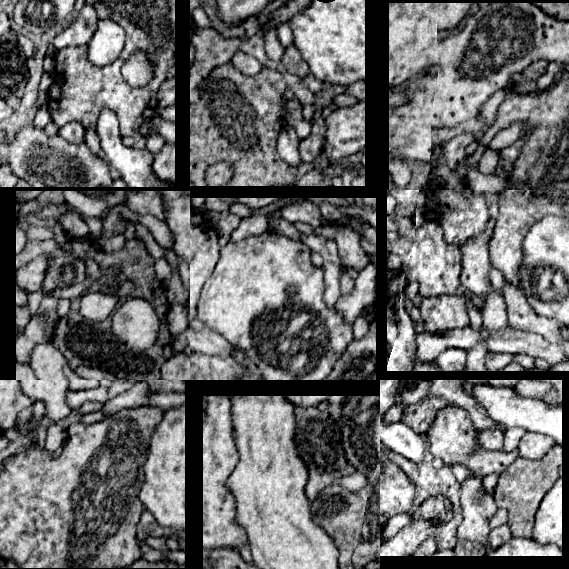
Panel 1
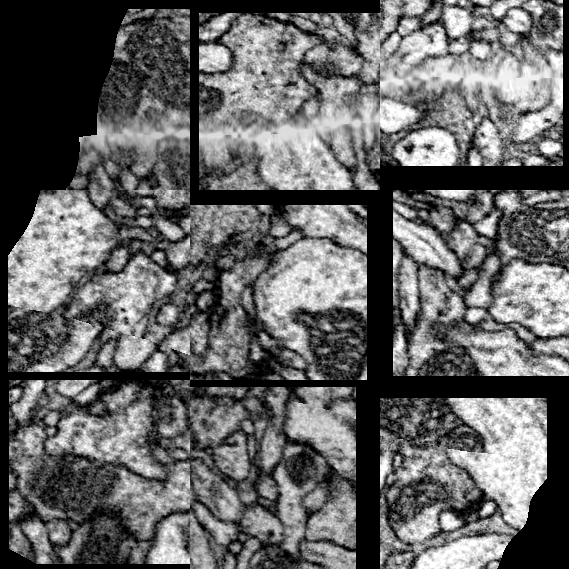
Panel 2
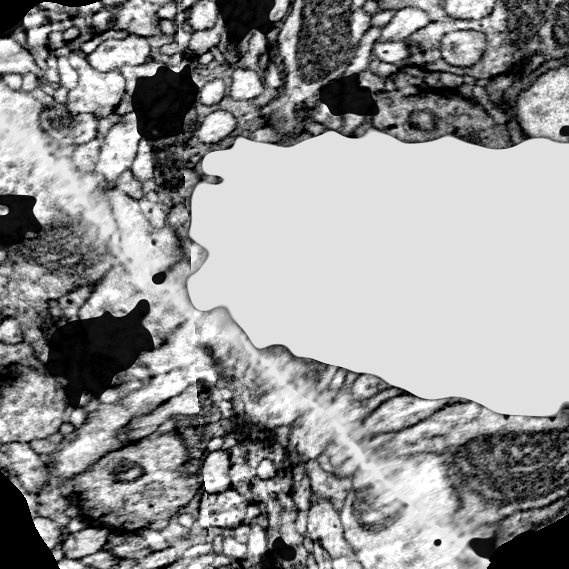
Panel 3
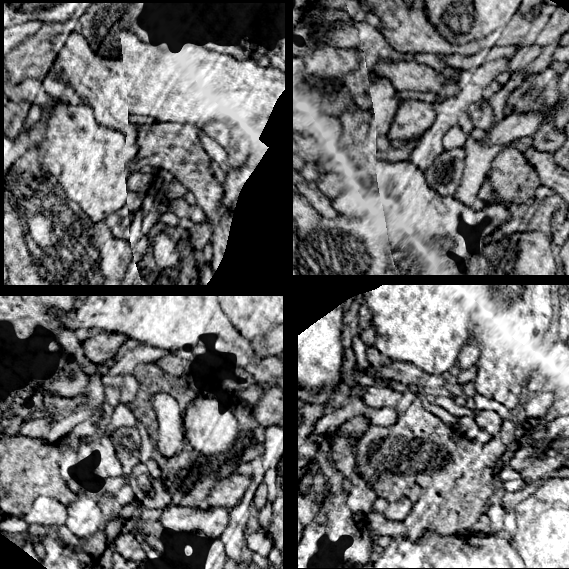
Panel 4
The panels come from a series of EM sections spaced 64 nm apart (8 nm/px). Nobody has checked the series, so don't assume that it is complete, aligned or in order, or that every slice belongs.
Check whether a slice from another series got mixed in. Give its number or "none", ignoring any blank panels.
none

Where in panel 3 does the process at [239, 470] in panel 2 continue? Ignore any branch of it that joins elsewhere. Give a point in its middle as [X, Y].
[306, 434]

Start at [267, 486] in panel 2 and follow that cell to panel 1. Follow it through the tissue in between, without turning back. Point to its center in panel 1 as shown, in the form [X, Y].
[453, 362]

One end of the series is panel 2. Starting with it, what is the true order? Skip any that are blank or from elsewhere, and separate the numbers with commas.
2, 4, 1, 3

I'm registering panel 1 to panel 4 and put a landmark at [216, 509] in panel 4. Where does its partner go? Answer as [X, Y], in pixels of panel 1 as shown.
[76, 378]

